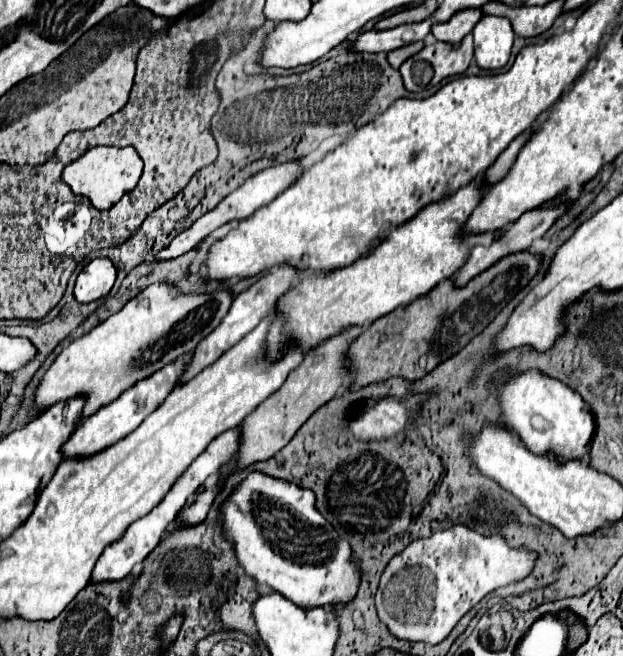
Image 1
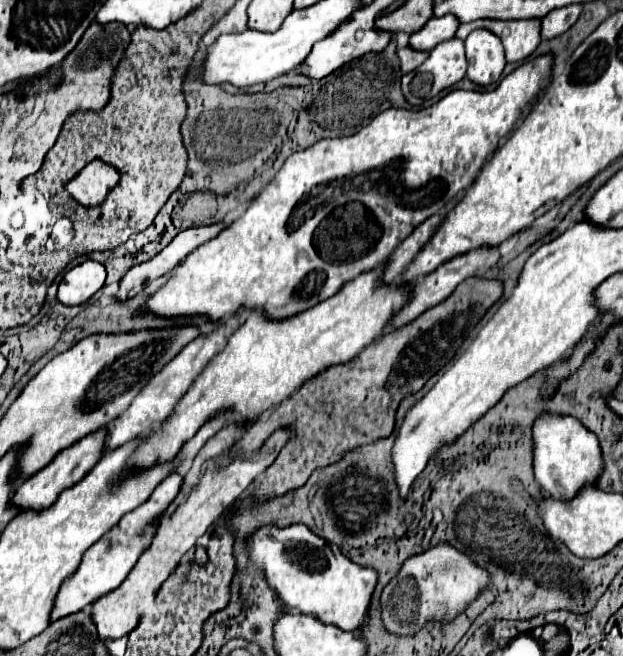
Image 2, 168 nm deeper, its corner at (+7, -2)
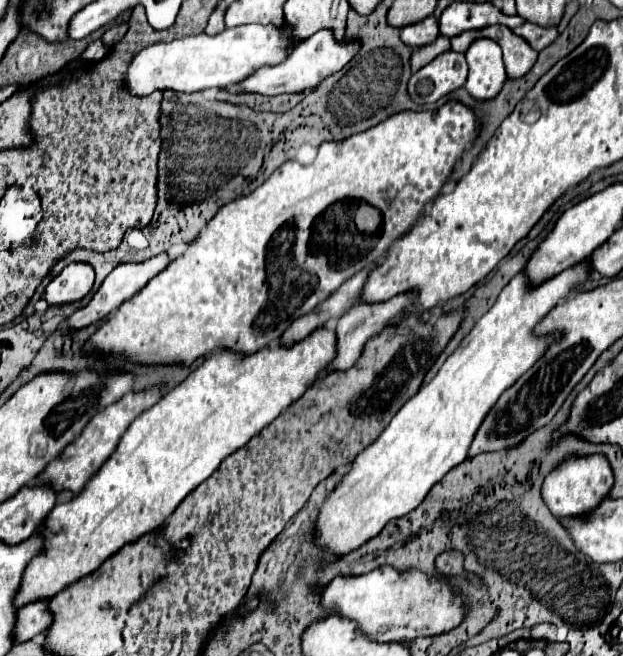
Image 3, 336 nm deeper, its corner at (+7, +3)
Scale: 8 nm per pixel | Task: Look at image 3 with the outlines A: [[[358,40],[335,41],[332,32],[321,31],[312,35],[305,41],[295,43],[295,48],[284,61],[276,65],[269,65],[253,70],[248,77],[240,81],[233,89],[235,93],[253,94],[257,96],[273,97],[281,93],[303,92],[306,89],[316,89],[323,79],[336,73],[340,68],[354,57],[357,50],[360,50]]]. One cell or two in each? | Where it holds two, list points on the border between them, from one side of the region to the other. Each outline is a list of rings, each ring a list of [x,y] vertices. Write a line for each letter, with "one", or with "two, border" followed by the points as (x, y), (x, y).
A: one

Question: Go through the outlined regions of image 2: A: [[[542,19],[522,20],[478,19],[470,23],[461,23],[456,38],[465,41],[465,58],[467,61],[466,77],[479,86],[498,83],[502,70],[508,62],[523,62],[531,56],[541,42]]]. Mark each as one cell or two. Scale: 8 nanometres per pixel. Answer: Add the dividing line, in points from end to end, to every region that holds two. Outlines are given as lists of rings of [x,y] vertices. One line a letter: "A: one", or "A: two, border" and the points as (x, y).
A: two, border (465, 40), (474, 29), (486, 27), (501, 42), (507, 62)

